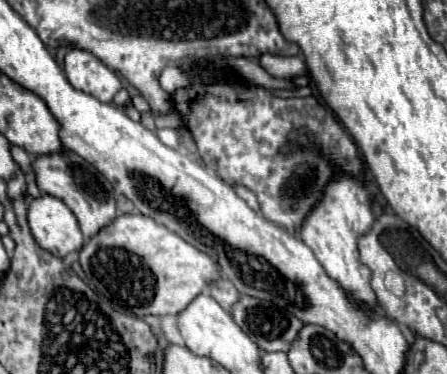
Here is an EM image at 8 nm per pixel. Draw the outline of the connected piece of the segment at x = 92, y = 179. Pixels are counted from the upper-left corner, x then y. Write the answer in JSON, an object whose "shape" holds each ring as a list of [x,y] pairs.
{"shape":[[[63,147],[61,151],[51,155],[37,155],[33,161],[33,173],[39,191],[61,199],[75,213],[85,239],[93,237],[103,225],[115,219],[117,207],[111,183],[101,173],[97,173],[97,169],[91,163],[81,159],[75,151]]]}

